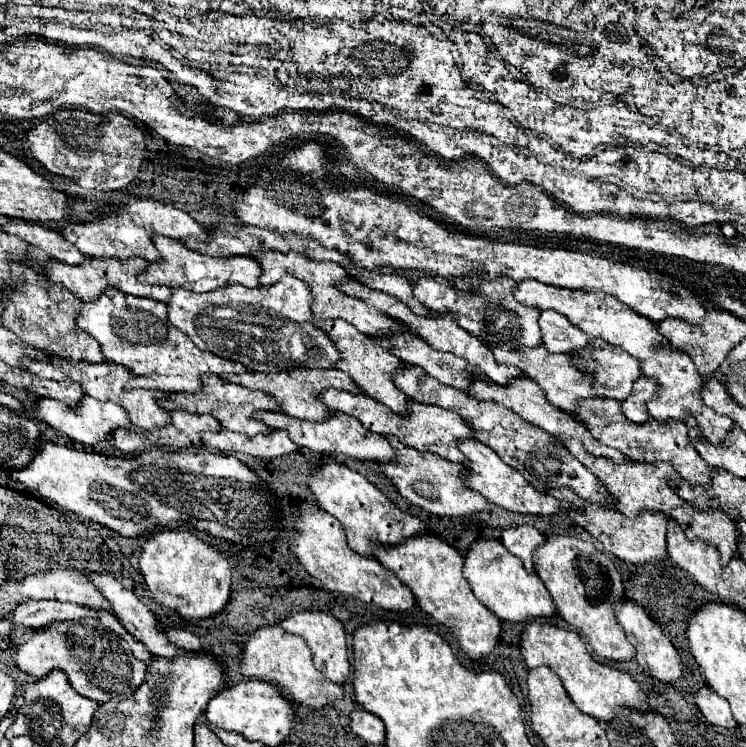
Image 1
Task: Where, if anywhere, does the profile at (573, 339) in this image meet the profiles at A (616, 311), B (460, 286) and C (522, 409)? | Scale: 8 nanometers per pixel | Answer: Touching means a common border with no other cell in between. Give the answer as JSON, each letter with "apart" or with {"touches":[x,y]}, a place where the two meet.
{"A":{"touches":[568,320]},"B":{"touches":[540,327]},"C":"apart"}

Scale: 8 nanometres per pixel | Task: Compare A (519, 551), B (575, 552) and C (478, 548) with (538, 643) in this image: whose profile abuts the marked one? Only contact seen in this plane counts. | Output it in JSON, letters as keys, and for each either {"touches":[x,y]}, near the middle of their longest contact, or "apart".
{"A":"apart","B":{"touches":[589,648]},"C":{"touches":[537,620]}}

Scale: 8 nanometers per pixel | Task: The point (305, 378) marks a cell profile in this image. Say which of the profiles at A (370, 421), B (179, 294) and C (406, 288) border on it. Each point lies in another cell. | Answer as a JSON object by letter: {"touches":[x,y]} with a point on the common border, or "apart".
{"A":{"touches":[337,389]},"B":{"touches":[294,368]},"C":"apart"}

